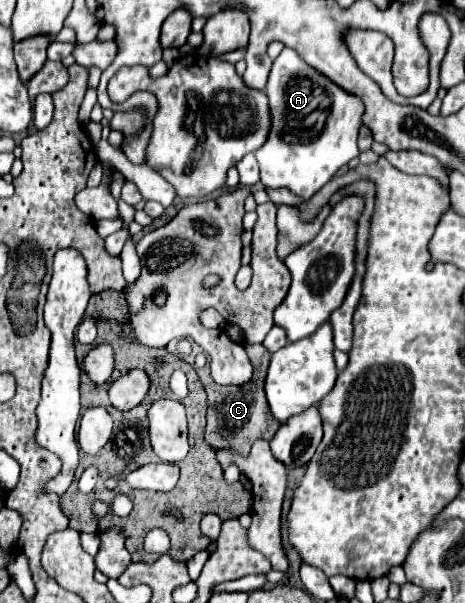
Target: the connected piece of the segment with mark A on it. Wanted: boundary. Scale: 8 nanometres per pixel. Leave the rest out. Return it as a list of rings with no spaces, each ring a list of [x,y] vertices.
[[[283,48],[273,62],[265,94],[269,98],[273,128],[267,134],[267,142],[255,152],[261,164],[261,182],[269,188],[283,186],[303,198],[311,198],[341,166],[359,156],[357,138],[365,112],[363,100],[347,94],[347,90],[335,86],[313,66],[307,66],[293,48]]]

